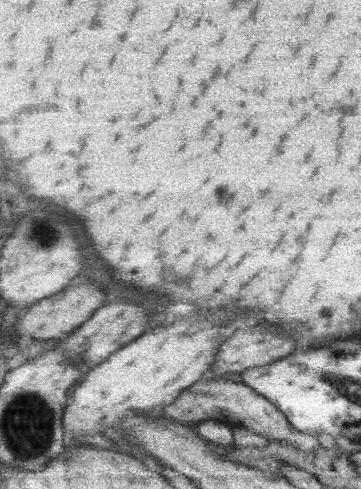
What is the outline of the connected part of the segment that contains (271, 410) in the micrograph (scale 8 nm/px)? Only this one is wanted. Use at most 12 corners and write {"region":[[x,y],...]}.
{"region":[[206,375],[165,416],[200,422],[227,414],[253,432],[307,452],[317,437],[295,428],[245,383]]}

